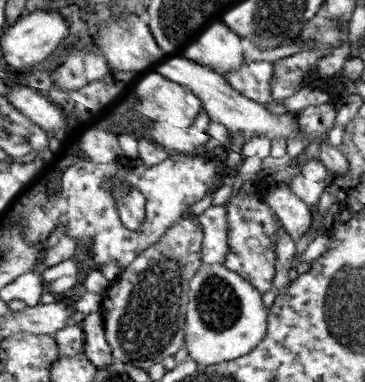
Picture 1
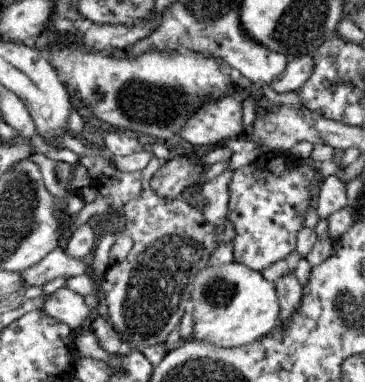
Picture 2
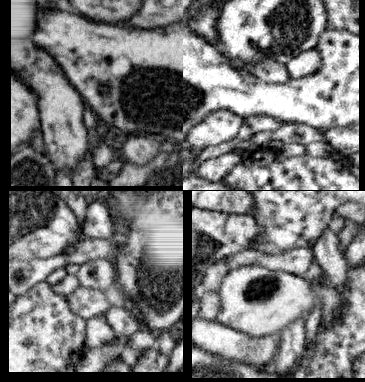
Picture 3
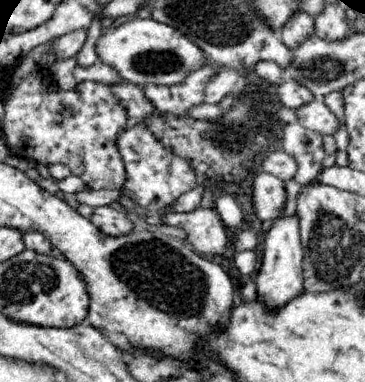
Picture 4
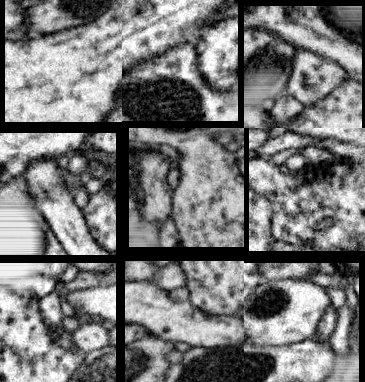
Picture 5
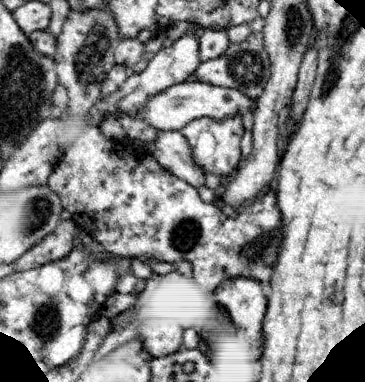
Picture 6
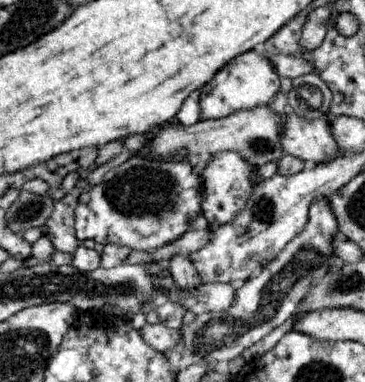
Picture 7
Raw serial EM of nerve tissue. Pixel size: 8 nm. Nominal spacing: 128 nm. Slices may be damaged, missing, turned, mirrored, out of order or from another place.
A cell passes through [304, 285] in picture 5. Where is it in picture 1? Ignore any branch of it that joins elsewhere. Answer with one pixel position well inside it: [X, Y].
[226, 317]

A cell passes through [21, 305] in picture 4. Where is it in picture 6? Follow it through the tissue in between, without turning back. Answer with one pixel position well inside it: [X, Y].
[227, 319]

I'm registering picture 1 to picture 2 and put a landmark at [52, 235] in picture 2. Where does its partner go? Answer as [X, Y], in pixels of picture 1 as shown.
[47, 250]

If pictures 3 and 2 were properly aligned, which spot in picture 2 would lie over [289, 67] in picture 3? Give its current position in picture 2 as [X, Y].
[295, 68]

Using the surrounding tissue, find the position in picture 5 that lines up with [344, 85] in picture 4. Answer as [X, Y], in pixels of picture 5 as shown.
[67, 372]

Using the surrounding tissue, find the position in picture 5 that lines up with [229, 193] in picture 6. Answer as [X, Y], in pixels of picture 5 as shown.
[151, 156]

